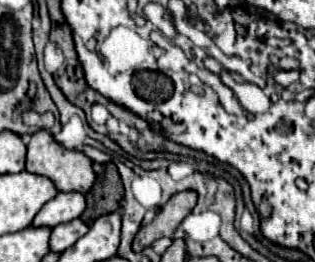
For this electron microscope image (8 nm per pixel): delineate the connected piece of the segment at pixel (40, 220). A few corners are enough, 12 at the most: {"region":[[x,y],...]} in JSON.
{"region":[[59,192],[33,218],[31,226],[71,222],[85,210],[79,192]]}

